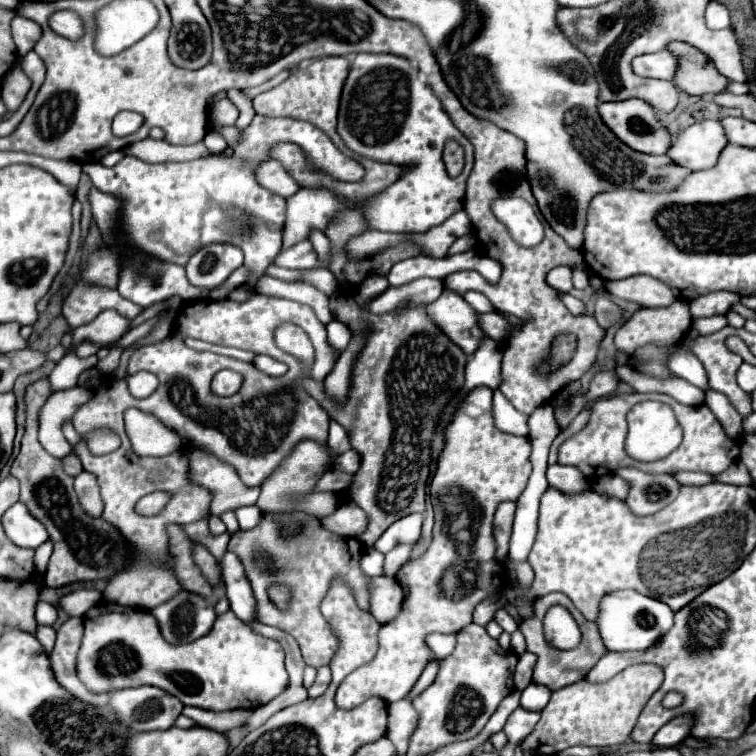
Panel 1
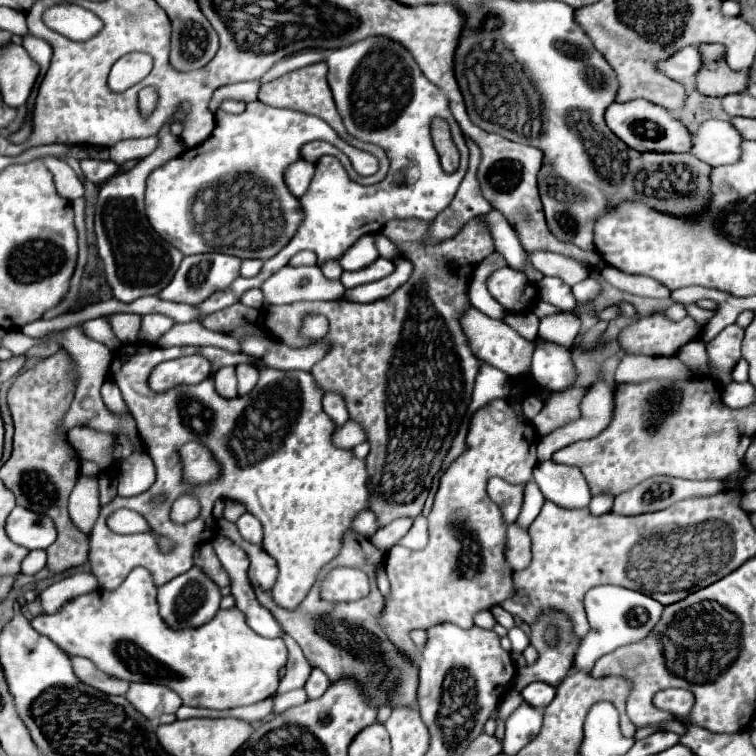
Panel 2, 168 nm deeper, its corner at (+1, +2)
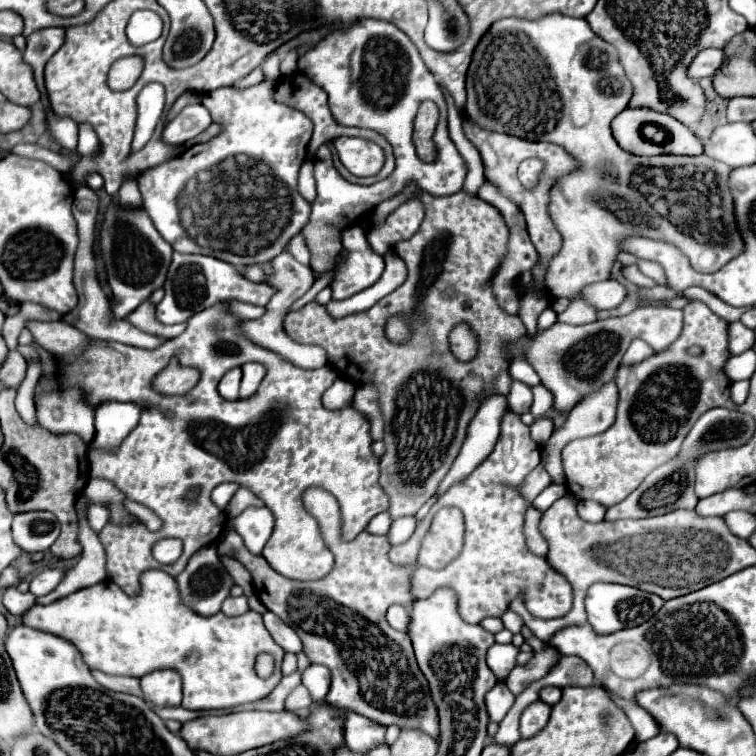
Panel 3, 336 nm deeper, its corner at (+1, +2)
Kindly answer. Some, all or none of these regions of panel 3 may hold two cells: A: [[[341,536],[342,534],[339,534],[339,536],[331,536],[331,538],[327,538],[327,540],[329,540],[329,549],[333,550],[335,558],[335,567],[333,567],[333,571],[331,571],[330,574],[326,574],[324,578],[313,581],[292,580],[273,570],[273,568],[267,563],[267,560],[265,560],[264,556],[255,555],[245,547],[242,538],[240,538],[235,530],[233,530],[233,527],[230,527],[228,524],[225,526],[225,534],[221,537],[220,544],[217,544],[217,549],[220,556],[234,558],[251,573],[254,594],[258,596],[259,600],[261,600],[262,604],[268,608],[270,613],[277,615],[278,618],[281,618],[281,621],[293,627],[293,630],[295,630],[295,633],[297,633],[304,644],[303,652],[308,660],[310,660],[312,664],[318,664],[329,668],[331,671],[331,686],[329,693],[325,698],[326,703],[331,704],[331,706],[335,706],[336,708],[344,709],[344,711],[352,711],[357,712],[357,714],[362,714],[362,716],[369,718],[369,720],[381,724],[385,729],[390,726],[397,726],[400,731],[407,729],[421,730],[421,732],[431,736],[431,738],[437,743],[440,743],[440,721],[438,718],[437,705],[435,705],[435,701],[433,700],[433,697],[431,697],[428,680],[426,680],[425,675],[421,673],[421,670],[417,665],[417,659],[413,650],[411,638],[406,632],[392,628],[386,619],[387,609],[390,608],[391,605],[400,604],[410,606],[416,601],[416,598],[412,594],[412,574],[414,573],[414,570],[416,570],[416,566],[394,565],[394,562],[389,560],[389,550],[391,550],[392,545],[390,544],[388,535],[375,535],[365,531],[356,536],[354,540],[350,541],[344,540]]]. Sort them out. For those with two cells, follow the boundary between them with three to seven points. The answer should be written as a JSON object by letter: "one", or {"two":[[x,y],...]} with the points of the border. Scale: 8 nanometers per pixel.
{"A":"one"}

